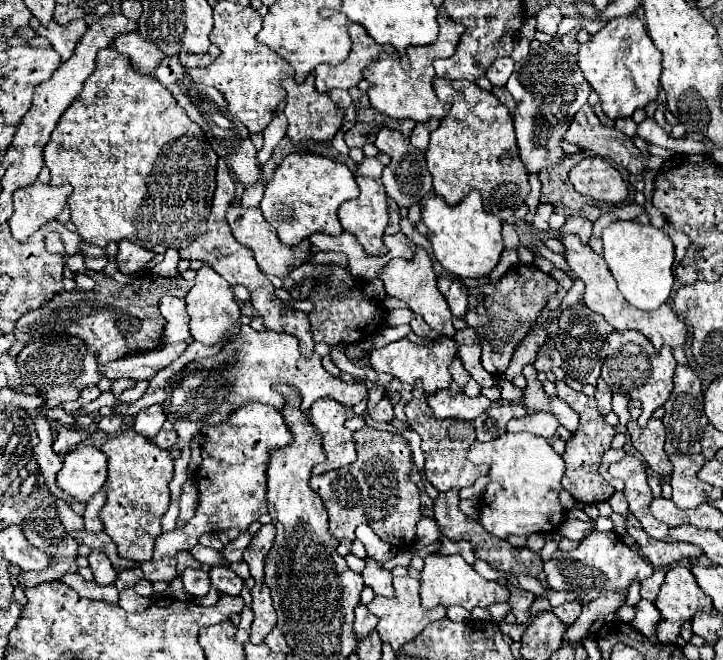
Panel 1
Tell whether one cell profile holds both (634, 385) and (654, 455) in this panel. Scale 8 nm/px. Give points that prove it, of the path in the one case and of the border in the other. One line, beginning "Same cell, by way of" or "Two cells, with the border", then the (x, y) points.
Two cells, with the border (630, 399), (636, 399), (641, 402), (641, 416), (638, 418), (638, 424), (641, 427), (645, 427), (652, 417)

